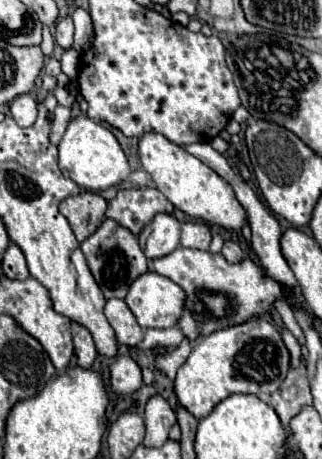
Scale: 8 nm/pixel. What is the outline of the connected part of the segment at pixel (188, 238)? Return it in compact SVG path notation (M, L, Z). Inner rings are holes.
M184 222L182 224L182 240L180 244L184 248L196 248L196 250L208 250L212 240L210 228L204 222Z

